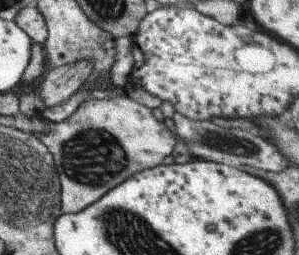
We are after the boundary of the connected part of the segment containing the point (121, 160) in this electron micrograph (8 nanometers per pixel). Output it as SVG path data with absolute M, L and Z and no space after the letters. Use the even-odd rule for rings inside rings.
M123 95L115 99L90 98L65 120L49 122L50 132L40 139L55 157L64 214L81 212L133 175L160 166L176 147L171 123L158 121L152 109Z

